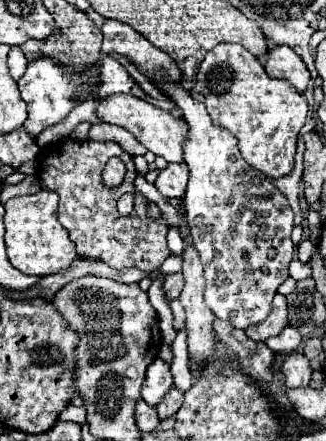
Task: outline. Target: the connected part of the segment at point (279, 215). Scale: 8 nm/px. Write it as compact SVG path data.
M181 84L165 86L165 94L181 108L183 120L189 126L189 136L183 146L185 162L189 166L189 182L183 200L191 226L191 236L205 270L205 302L217 318L229 322L235 330L247 332L247 328L263 322L269 316L271 300L277 294L277 288L289 276L289 262L293 260L291 206L265 174L253 170L241 158L237 150L237 138L233 138L227 130L211 124L205 104L195 102Z

